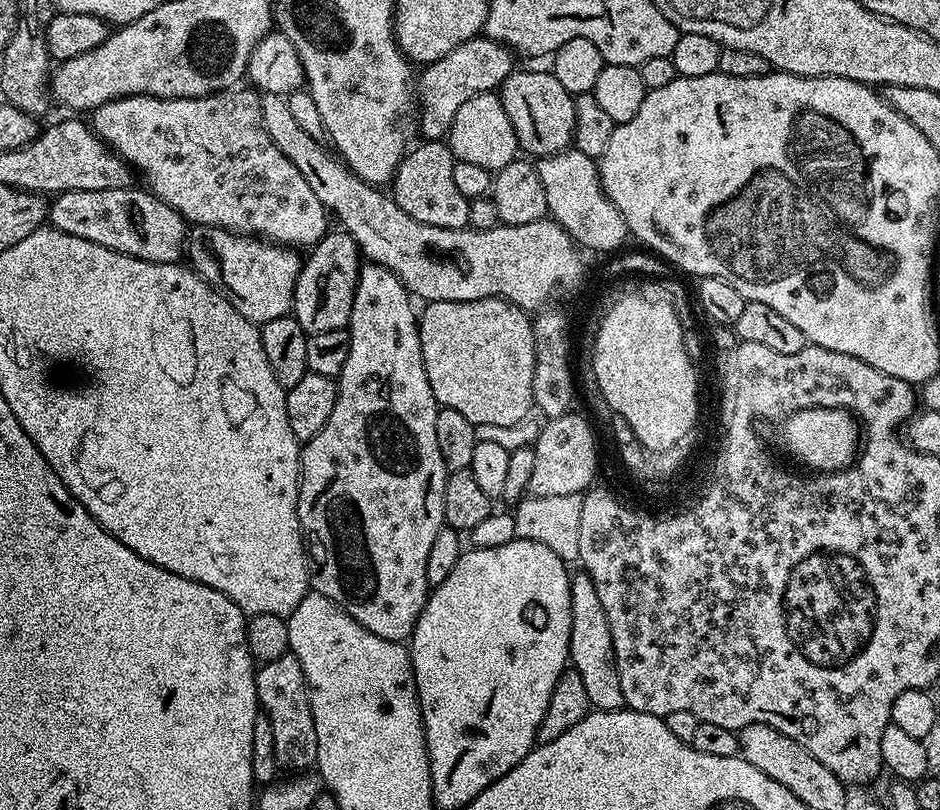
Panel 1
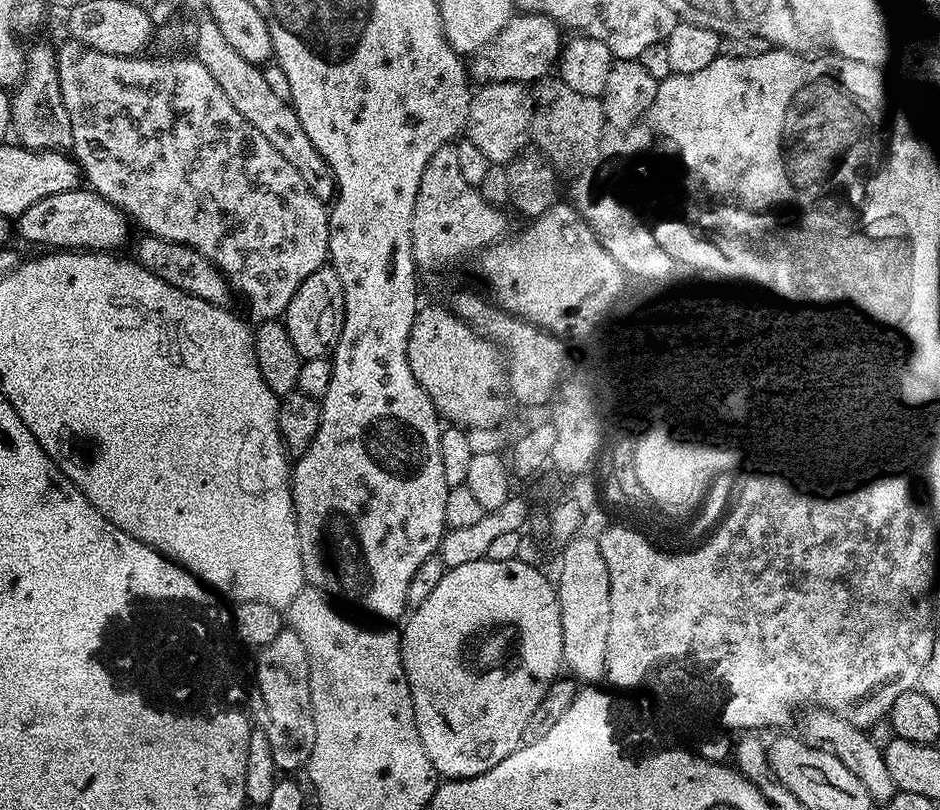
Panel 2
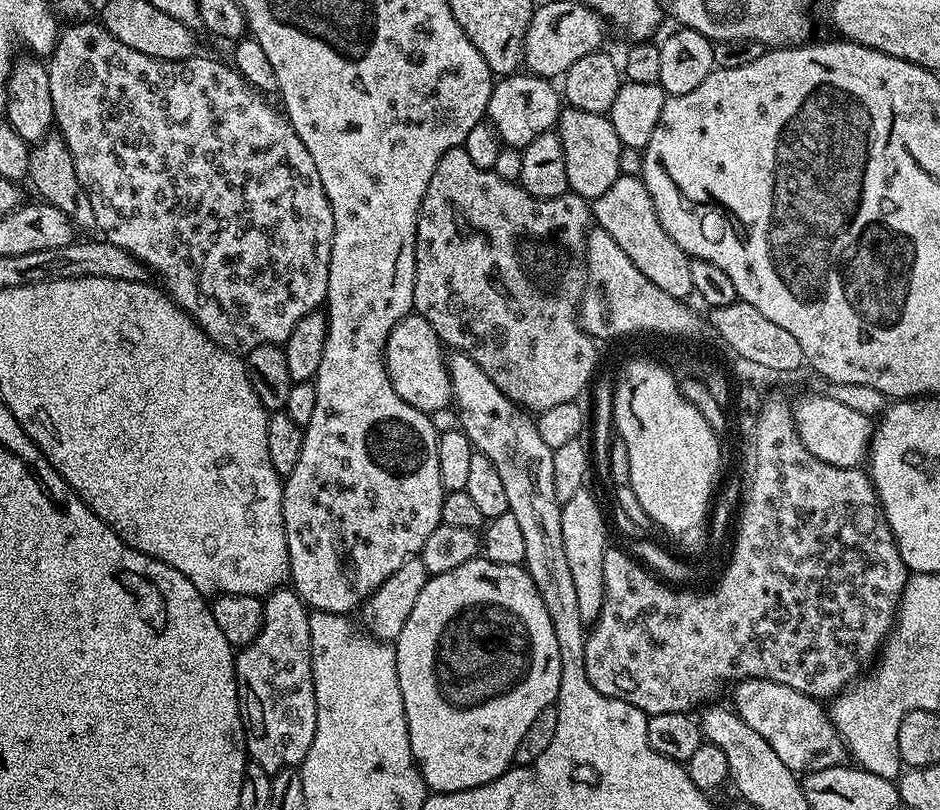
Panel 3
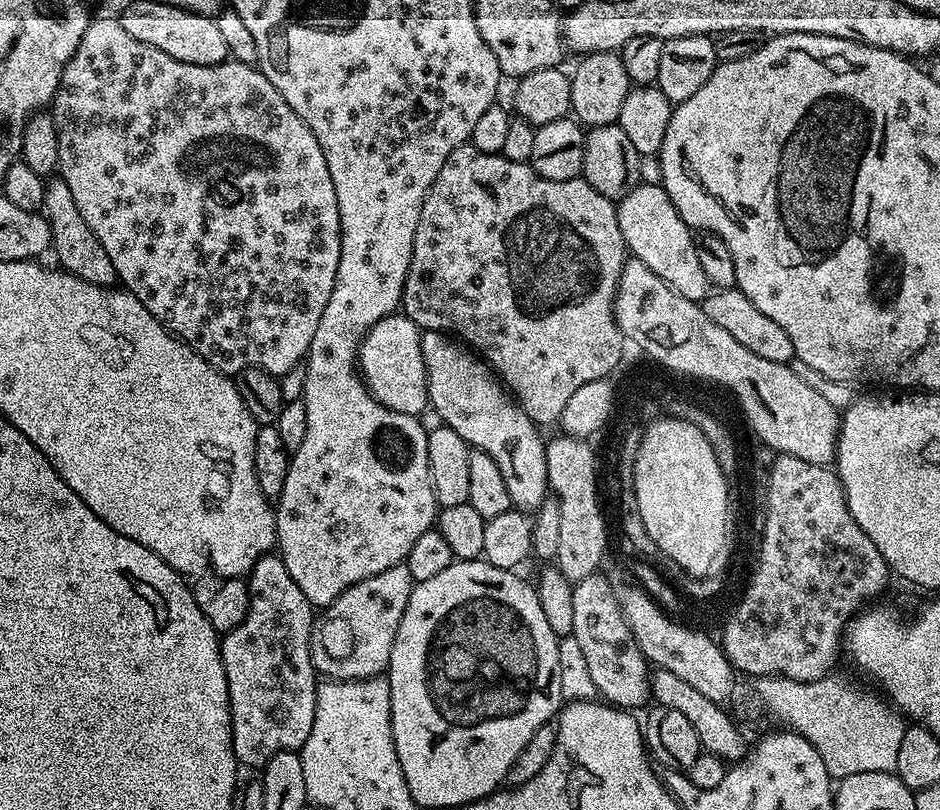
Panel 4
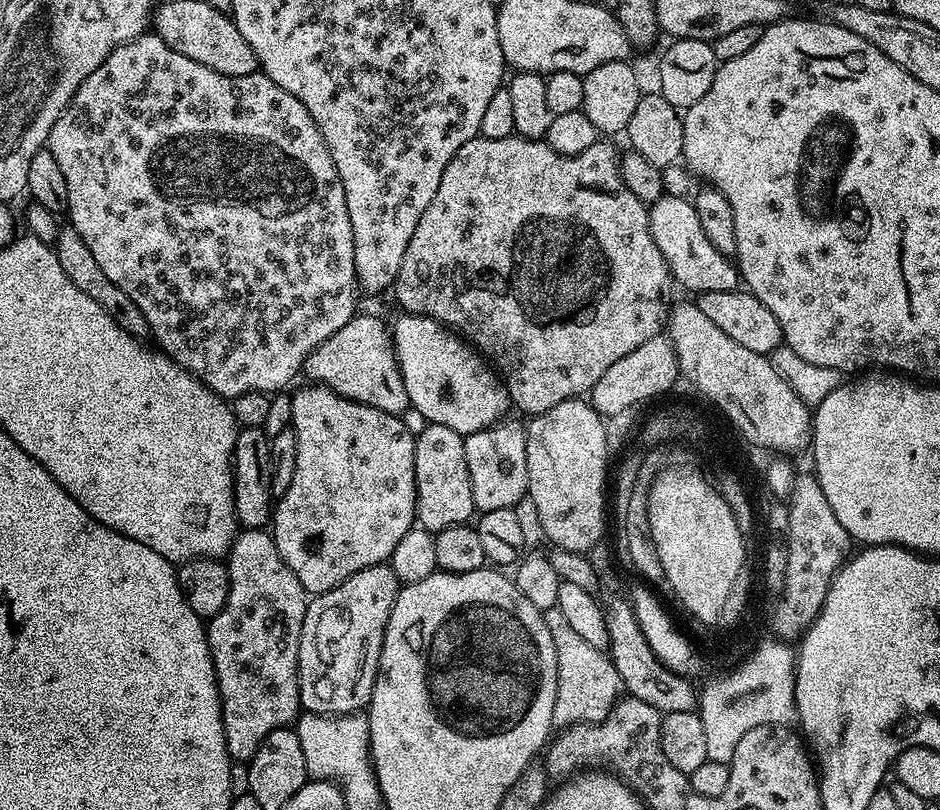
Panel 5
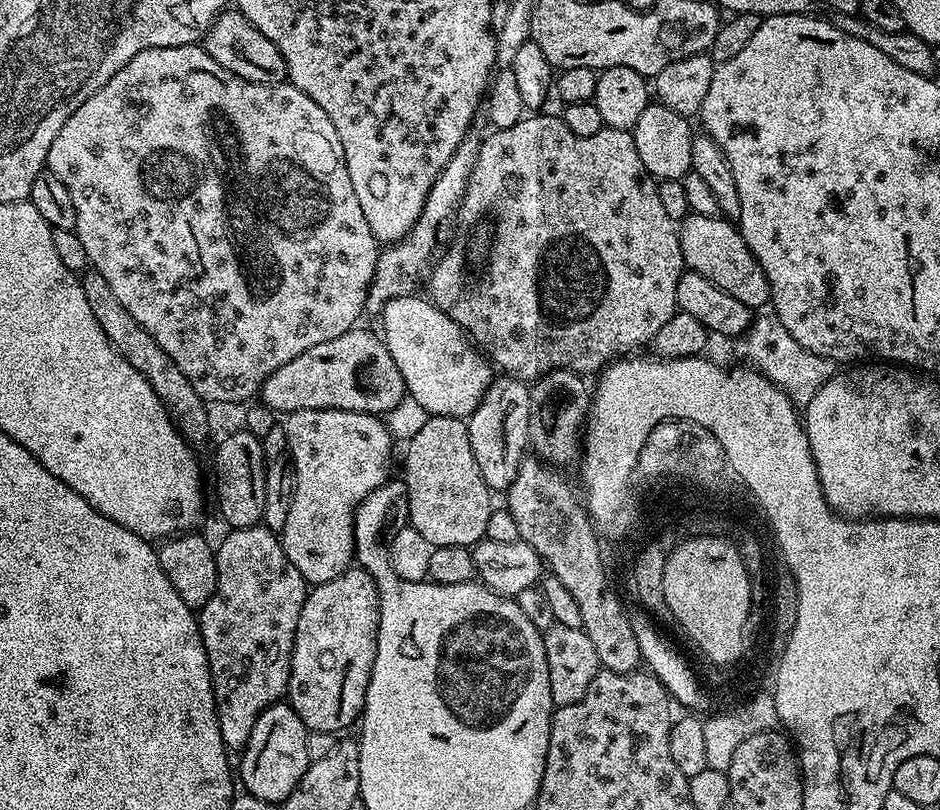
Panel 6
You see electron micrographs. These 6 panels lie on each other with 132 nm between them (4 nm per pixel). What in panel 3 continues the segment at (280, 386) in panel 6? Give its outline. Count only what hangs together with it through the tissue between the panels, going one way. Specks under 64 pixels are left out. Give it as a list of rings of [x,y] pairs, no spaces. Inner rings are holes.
[[[409,314],[392,325],[390,334],[384,341],[384,370],[386,379],[391,382],[398,398],[414,406],[417,412],[440,412],[447,404],[449,407],[453,403],[452,383],[448,378],[442,345],[426,318]]]

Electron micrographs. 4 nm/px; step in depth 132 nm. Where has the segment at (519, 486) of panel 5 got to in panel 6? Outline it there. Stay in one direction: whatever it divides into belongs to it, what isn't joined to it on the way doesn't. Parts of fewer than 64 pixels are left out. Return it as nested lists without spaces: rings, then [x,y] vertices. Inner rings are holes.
[[[503,374],[493,379],[480,404],[467,417],[470,434],[470,450],[474,450],[474,462],[478,462],[478,471],[482,473],[482,482],[493,493],[507,493],[518,466],[529,451],[528,419],[532,413],[532,394],[529,385],[523,380]]]

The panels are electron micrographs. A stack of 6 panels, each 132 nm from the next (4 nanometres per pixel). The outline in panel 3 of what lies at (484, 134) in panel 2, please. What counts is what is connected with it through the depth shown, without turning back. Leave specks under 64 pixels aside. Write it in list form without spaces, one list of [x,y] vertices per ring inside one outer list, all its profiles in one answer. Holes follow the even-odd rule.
[[[513,74],[497,79],[488,93],[487,123],[500,136],[501,145],[523,150],[538,134],[551,132],[562,111],[562,96],[551,79],[531,74]]]

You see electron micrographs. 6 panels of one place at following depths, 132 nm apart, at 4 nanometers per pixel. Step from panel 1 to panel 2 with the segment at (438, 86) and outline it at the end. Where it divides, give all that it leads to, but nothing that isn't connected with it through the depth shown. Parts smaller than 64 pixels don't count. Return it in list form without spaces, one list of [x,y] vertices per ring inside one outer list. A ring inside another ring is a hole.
[[[513,15],[512,20],[502,29],[498,38],[494,38],[481,52],[476,53],[470,60],[470,76],[477,85],[497,84],[498,82],[514,82],[525,86],[535,85],[549,75],[548,72],[557,67],[562,51],[561,29],[557,28],[552,20],[544,17]]]

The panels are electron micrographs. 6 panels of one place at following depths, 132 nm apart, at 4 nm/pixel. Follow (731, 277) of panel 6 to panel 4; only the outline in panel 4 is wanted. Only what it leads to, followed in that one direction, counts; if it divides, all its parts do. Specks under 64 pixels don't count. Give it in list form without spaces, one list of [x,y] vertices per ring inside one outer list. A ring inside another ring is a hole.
[[[637,183],[620,197],[616,204],[616,213],[624,247],[635,259],[650,266],[650,270],[654,270],[654,274],[658,274],[658,278],[662,278],[666,286],[682,294],[682,298],[703,302],[708,297],[710,285],[702,265],[698,262],[697,237],[693,229],[686,222],[682,222],[663,184]]]

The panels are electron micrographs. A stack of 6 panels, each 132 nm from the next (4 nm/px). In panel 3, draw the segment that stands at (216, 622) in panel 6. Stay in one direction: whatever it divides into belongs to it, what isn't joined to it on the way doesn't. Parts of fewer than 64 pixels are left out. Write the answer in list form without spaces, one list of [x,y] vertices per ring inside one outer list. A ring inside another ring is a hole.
[[[281,586],[263,597],[264,621],[254,642],[235,653],[236,689],[240,716],[244,719],[244,741],[251,763],[269,774],[287,768],[299,769],[316,729],[316,699],[312,677],[309,605],[291,587]]]

